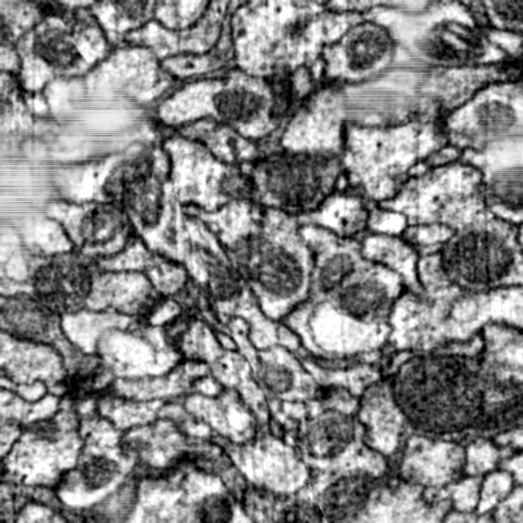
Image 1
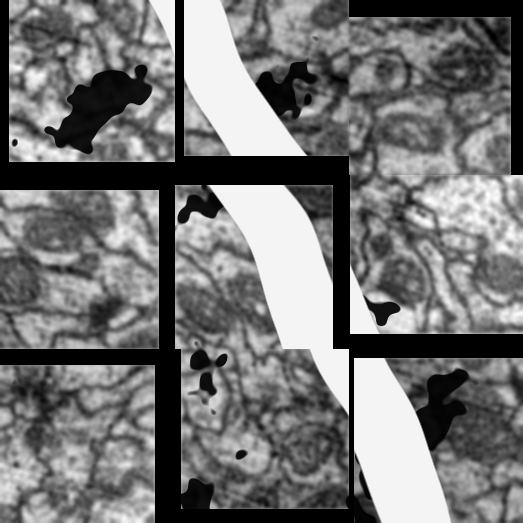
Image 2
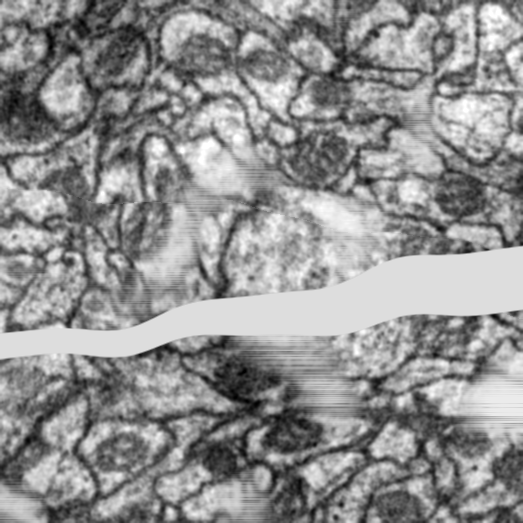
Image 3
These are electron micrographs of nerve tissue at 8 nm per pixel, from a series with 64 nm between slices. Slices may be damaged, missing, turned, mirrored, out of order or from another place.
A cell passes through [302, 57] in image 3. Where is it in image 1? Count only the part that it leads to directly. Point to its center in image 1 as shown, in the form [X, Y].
[160, 441]

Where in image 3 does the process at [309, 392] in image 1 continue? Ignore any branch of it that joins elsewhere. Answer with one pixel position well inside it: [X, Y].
[224, 116]

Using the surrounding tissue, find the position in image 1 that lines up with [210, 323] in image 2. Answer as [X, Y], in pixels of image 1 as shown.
[221, 291]

